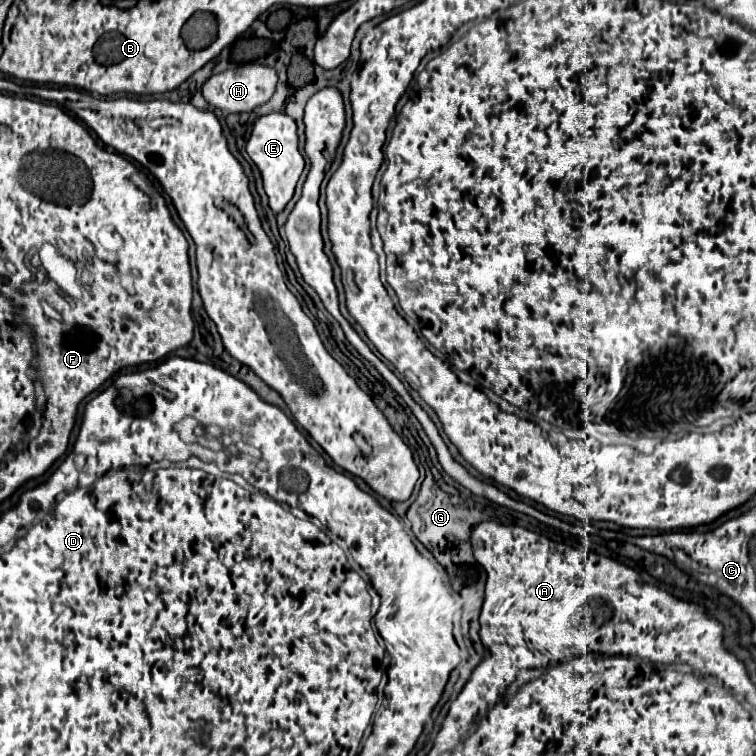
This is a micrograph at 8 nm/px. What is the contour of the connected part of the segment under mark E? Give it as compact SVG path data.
M273 112L267 116L261 116L251 132L251 138L247 142L247 154L255 162L255 166L261 172L265 194L269 196L269 206L273 212L281 212L285 204L291 200L295 184L303 172L305 160L297 146L297 124L293 118L281 112Z

